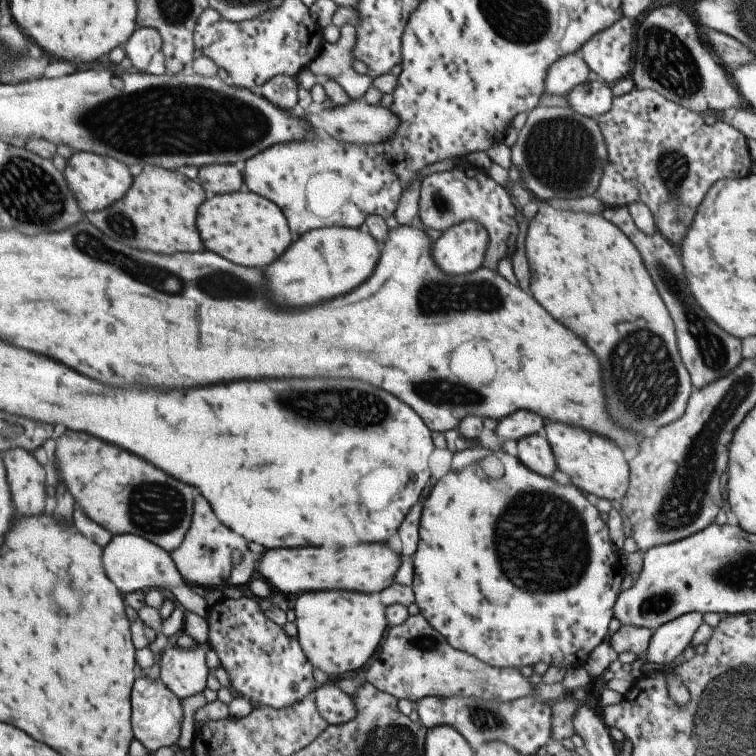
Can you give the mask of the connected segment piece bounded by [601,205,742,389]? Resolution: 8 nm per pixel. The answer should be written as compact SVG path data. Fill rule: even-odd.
M623 206L618 207L604 207L601 216L612 222L621 232L627 237L627 240L635 246L635 250L639 250L643 264L647 266L647 272L664 302L665 308L670 314L672 323L675 324L675 336L677 336L677 350L681 356L683 366L689 372L690 381L697 389L703 388L719 376L731 372L737 362L742 357L739 352L739 340L729 336L727 332L719 330L711 320L703 318L703 314L699 314L699 306L695 306L695 298L685 296L687 294L687 280L683 274L682 262L677 248L670 244L670 242L659 232L655 231L653 234L643 234L631 220L628 208Z

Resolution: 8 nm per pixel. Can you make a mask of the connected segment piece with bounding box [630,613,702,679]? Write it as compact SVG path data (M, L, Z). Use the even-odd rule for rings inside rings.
M687 613L656 628L650 636L645 656L631 663L630 676L633 679L641 678L643 664L668 667L677 662L701 623L702 614Z

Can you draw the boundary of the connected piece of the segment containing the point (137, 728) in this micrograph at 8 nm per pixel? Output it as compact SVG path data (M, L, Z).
M137 678L131 690L132 735L149 752L178 742L182 708L178 699L159 679Z

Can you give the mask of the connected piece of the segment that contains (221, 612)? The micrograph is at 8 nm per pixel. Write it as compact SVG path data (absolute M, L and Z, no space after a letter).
M254 596L221 598L206 609L206 641L217 653L220 666L229 674L229 689L248 698L253 707L270 706L272 709L283 709L303 697L311 696L317 684L311 676L313 666L305 658L297 639L288 638L280 626L259 610Z

